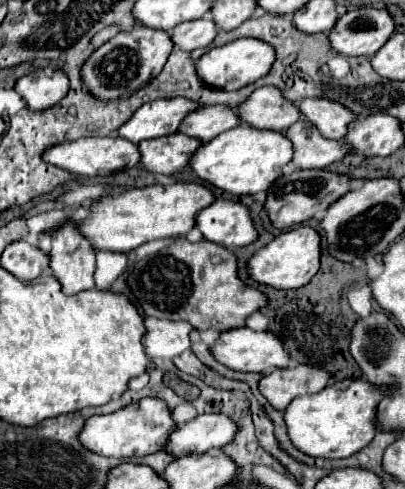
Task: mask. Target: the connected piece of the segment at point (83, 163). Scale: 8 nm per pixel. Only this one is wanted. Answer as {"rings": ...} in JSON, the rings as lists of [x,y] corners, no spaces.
{"rings":[[[90,137],[90,139],[78,139],[78,141],[66,141],[58,143],[54,147],[48,147],[42,153],[42,159],[46,163],[64,169],[74,175],[86,175],[86,177],[96,177],[96,175],[110,175],[122,169],[130,169],[140,161],[138,147],[122,137]]]}

